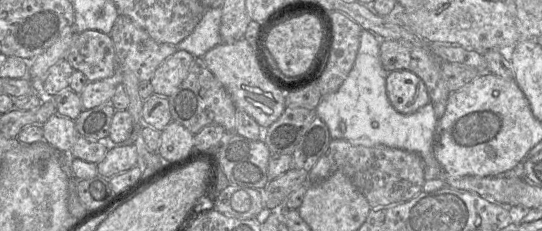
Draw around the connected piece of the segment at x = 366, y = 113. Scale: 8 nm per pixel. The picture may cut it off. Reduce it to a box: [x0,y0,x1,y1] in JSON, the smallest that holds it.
[316,29,442,181]

